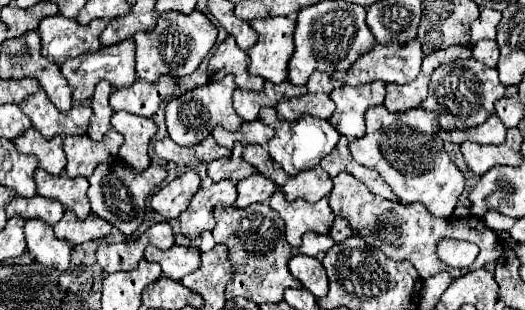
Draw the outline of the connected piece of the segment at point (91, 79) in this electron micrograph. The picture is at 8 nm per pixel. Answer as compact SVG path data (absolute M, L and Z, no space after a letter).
M126 39L118 45L112 47L102 47L96 53L86 53L76 59L70 59L62 65L62 75L70 81L74 89L74 99L76 101L86 101L92 97L94 87L98 81L106 79L114 87L128 87L136 81L136 71L134 71L134 39Z

